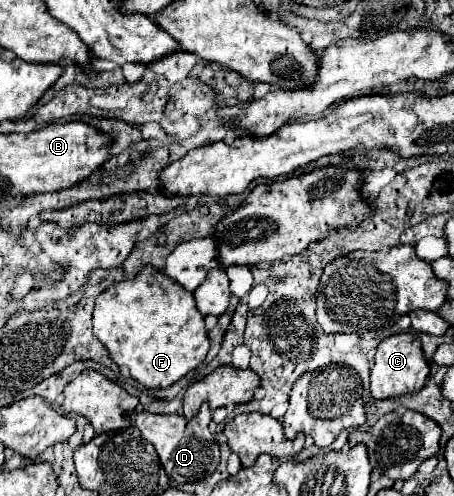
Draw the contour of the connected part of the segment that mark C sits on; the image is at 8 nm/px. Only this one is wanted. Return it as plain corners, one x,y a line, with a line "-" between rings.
400,333
384,339
374,357
374,367
370,373
370,395
374,399
392,399
408,393
416,393
424,387
426,377
430,375
430,361
422,353
420,339
410,333

